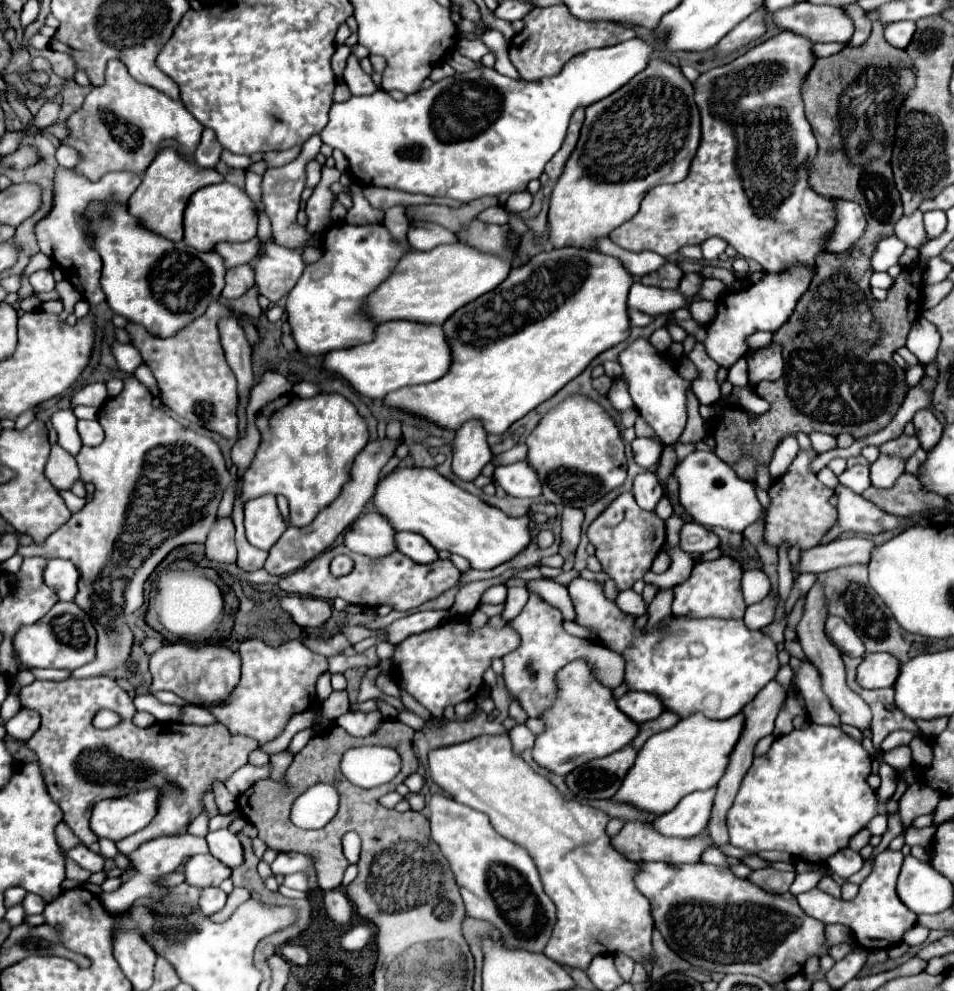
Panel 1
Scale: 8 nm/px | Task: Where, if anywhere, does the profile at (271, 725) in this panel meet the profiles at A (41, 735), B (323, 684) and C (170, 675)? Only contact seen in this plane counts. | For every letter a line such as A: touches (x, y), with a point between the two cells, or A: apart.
A: touches (239, 733)
B: touches (315, 686)
C: touches (235, 685)

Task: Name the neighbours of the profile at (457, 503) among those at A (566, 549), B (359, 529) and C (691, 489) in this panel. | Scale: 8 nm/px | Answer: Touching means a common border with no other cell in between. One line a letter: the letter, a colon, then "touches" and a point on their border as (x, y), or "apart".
A: apart
B: touches (386, 518)
C: apart

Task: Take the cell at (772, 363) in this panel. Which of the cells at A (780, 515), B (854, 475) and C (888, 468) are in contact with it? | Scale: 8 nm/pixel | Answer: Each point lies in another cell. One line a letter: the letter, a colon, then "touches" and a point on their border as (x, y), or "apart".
A: apart
B: apart
C: apart

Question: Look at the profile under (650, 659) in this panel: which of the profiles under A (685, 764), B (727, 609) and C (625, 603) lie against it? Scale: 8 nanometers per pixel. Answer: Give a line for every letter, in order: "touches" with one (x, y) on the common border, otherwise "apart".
A: touches (709, 717)
B: touches (706, 616)
C: touches (622, 609)

